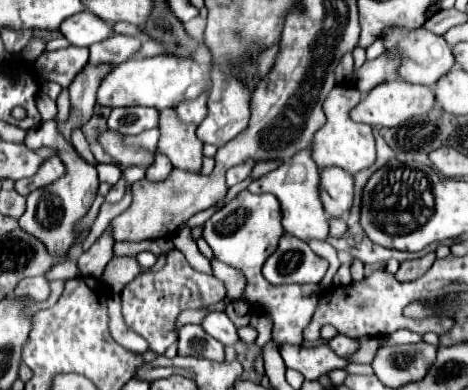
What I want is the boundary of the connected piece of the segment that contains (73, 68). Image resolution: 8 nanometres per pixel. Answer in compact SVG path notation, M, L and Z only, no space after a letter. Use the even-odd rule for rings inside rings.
M71 45L59 51L45 51L35 61L35 69L39 77L47 81L55 81L61 87L69 87L73 77L85 67L87 59L89 59L89 51L85 47Z

